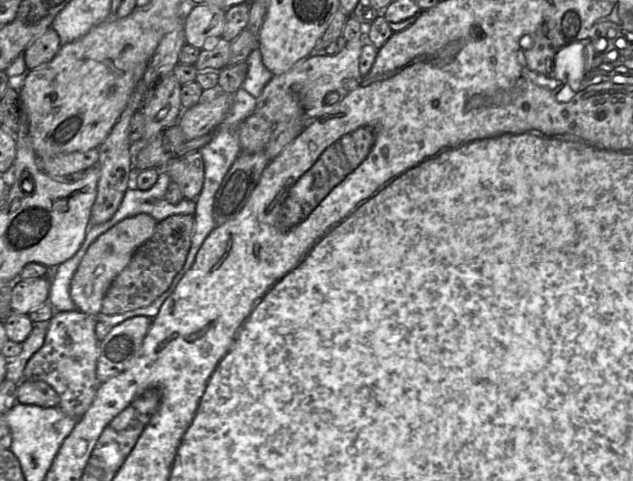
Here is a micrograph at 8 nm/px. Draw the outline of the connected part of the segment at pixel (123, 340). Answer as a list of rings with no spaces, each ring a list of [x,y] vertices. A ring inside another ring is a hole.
[[[136,316],[112,327],[107,336],[99,341],[99,357],[97,360],[96,376],[101,383],[124,372],[140,351],[144,338],[152,324],[146,316]]]

